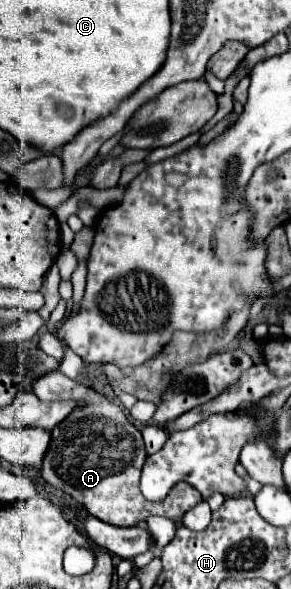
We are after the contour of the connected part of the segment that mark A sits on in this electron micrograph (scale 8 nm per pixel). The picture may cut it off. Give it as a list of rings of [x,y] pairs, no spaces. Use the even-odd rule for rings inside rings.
[[[59,368],[45,374],[45,378],[37,378],[37,382],[33,382],[33,392],[41,400],[85,400],[83,408],[75,410],[65,422],[53,428],[41,476],[51,486],[81,502],[91,516],[113,526],[137,526],[151,514],[161,514],[173,522],[179,522],[189,508],[203,500],[201,494],[197,494],[197,490],[185,482],[173,486],[165,502],[153,504],[143,498],[139,490],[141,468],[145,462],[143,436],[127,420],[111,396],[89,390],[85,384],[67,378]],[[95,444],[99,444],[99,450],[91,448]]]

